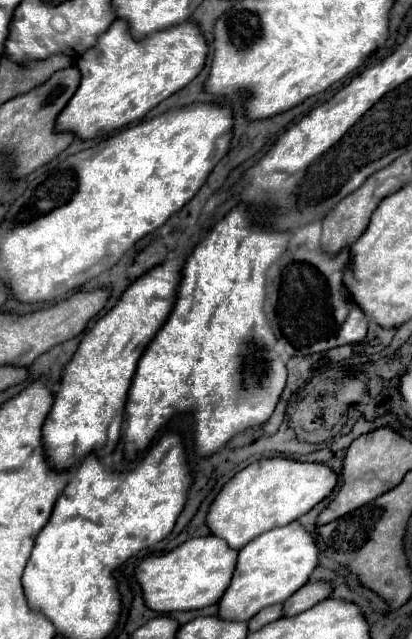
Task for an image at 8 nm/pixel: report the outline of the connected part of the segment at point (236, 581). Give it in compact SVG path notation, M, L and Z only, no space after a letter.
M291 522L283 528L273 528L253 538L247 546L239 550L233 580L219 600L217 618L247 622L259 610L271 604L287 600L297 592L317 566L317 546L311 534L299 524Z

